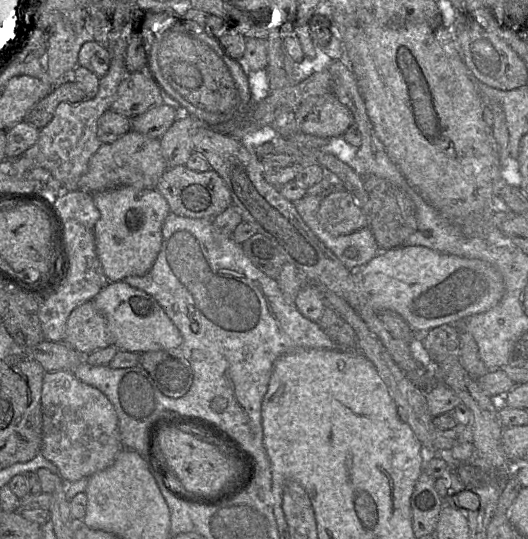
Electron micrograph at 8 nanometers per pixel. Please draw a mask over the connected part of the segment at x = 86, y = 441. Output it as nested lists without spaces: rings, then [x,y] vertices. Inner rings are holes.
[[[71,371],[46,372],[43,378],[43,419],[40,453],[58,468],[63,482],[71,483],[104,470],[123,449],[118,417],[109,399],[97,388],[80,381]]]

